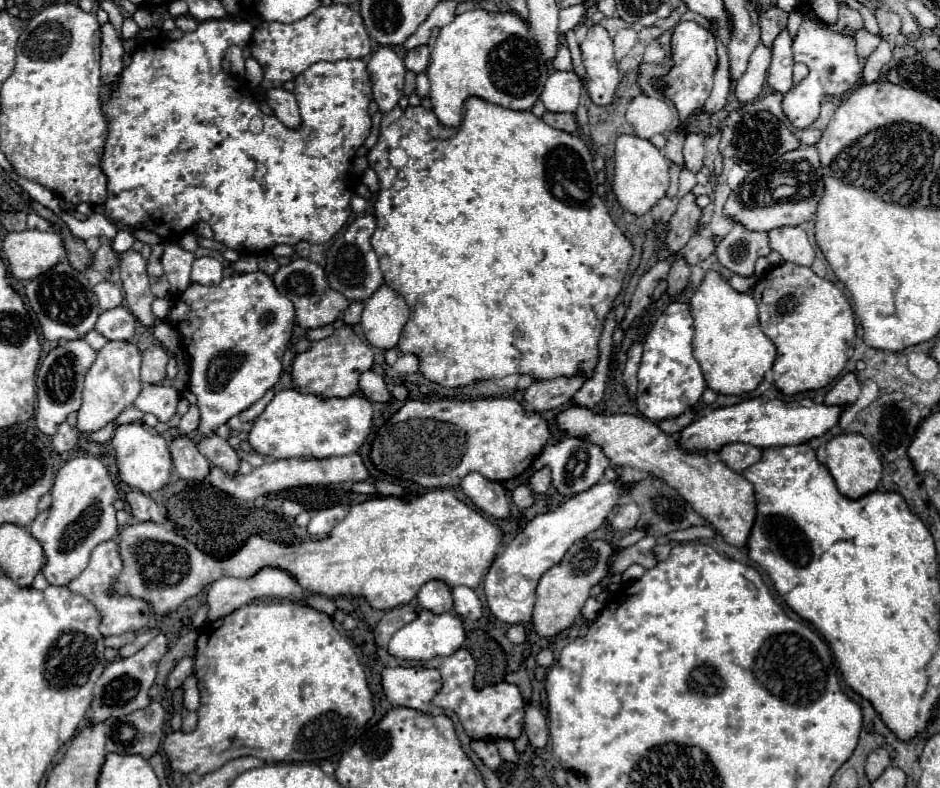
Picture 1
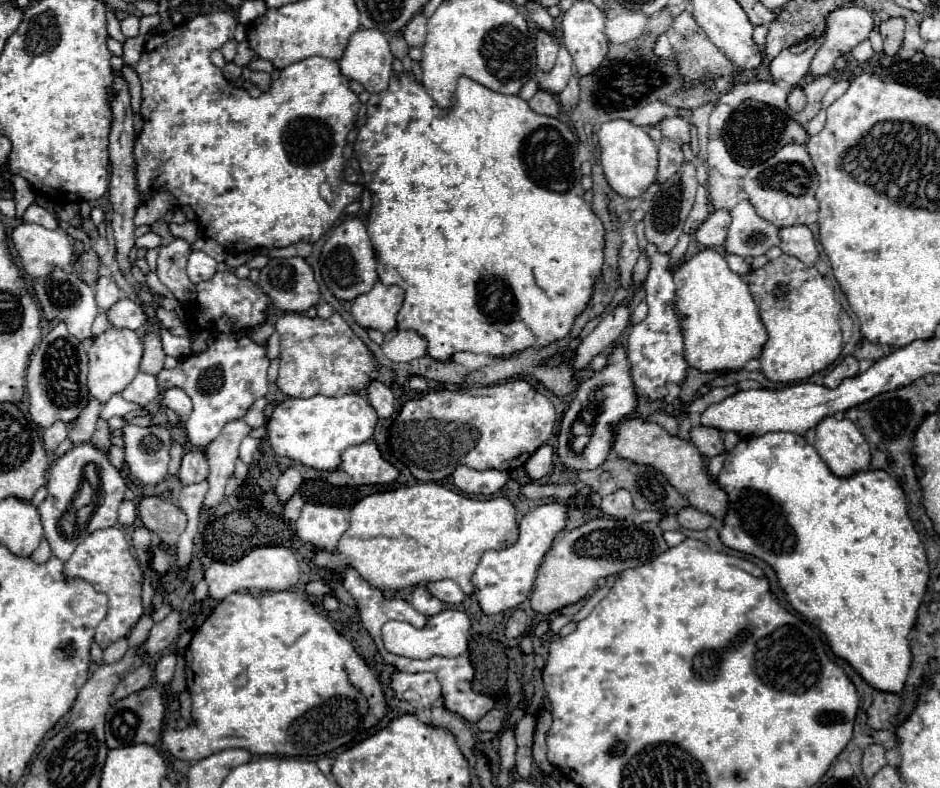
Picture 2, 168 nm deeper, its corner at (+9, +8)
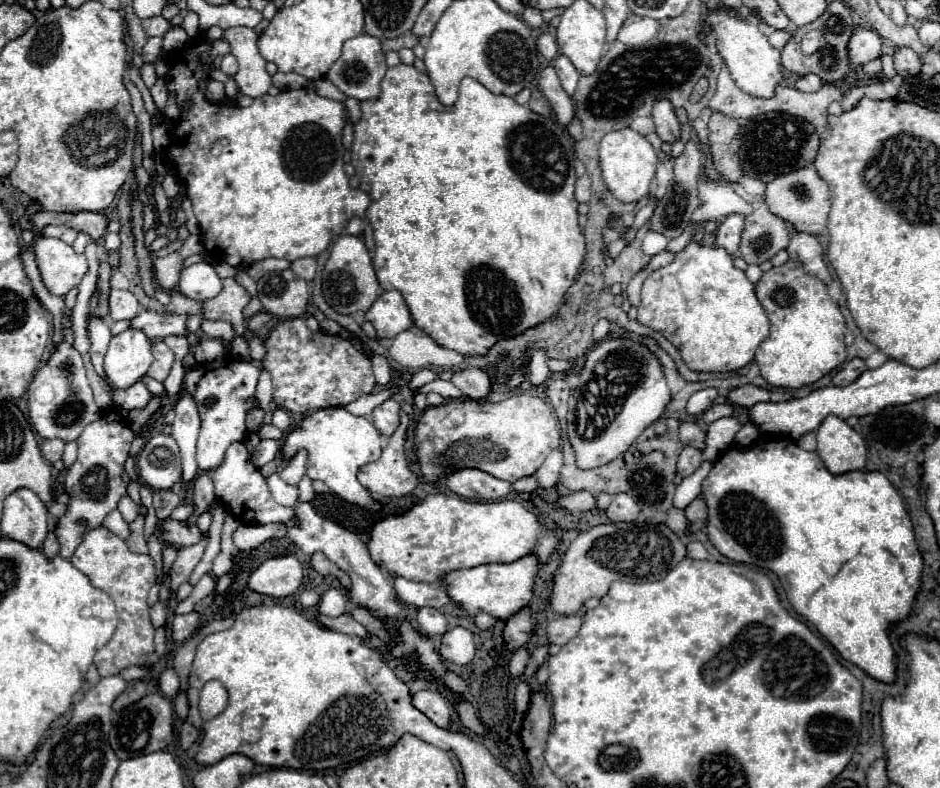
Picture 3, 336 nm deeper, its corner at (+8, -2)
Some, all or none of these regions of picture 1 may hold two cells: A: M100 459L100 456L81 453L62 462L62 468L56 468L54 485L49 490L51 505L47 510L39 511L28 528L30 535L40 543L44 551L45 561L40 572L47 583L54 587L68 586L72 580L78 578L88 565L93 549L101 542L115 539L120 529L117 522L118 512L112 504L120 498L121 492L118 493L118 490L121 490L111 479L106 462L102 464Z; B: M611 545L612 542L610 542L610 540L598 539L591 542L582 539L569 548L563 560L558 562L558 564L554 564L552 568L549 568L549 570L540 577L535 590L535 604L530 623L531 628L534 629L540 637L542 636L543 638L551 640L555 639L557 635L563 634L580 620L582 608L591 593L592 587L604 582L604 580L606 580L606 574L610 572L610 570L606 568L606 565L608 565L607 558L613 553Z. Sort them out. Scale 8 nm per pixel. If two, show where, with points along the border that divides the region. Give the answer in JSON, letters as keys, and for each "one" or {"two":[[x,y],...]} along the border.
{"A":"one","B":"one"}

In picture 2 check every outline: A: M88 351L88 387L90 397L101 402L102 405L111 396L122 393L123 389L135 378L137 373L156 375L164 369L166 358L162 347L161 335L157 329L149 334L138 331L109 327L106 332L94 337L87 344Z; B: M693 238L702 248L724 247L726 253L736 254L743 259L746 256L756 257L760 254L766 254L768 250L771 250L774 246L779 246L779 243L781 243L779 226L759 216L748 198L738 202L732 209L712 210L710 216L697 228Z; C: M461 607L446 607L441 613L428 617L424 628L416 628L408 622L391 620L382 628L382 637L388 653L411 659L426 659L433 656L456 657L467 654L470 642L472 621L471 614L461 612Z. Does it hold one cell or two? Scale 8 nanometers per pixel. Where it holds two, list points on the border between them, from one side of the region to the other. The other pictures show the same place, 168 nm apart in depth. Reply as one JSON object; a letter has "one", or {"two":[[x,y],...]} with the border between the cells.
{"A":{"two":[[141,334],[143,351],[139,362],[140,370]]},"B":{"two":[[730,209],[731,220],[726,231],[724,246]]},"C":"one"}

